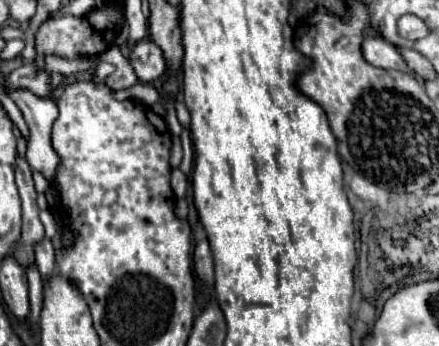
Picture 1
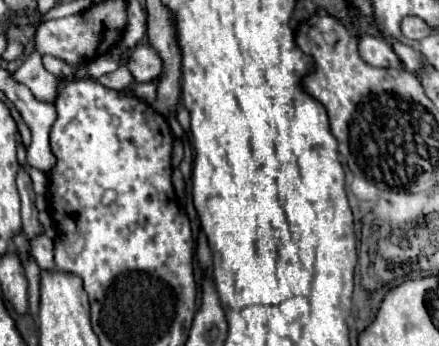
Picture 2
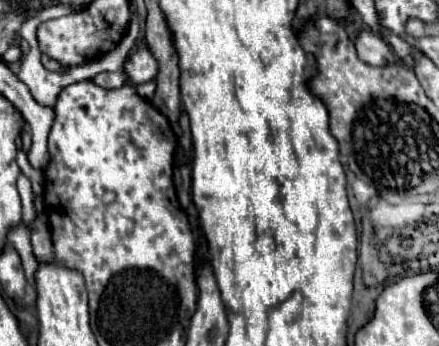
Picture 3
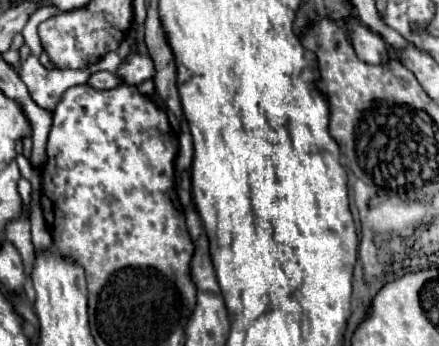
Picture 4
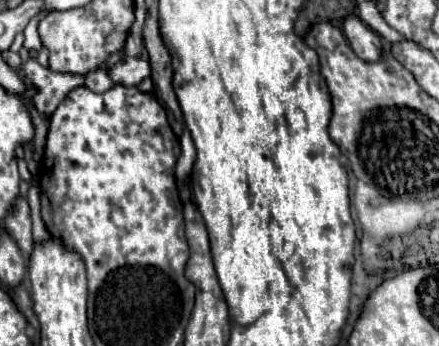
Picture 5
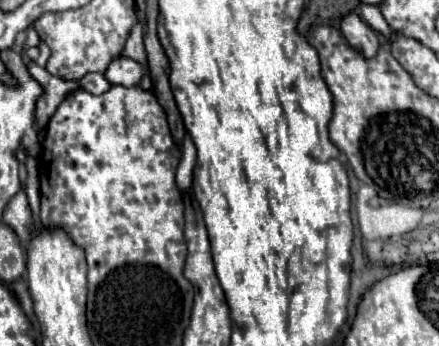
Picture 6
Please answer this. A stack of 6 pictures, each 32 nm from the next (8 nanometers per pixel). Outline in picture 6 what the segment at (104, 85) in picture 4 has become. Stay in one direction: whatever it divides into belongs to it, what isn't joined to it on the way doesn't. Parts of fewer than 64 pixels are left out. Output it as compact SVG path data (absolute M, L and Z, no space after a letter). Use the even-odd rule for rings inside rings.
M92 72L84 78L80 78L80 90L92 92L92 94L104 94L110 88L110 82L100 72Z

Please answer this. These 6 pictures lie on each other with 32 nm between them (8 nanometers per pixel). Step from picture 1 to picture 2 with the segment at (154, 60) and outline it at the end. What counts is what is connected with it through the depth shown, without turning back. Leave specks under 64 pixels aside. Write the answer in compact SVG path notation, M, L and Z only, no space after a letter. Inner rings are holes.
M140 44L128 56L128 70L134 76L134 82L152 82L162 72L162 60L150 44Z

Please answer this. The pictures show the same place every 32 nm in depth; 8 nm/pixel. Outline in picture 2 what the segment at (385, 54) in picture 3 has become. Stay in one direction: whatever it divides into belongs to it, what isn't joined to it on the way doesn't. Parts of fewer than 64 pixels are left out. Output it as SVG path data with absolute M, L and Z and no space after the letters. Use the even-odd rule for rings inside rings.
M362 34L358 40L358 52L360 58L372 66L382 66L382 68L400 68L402 62L392 50L388 42L384 42L384 36L374 36L374 34Z

